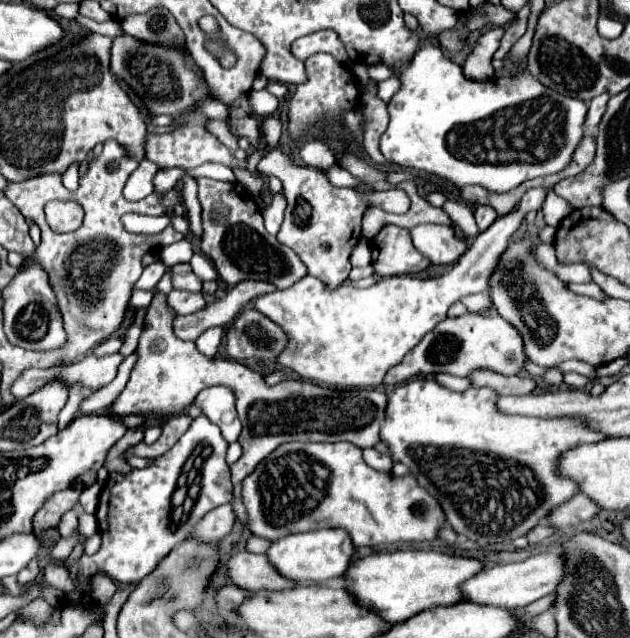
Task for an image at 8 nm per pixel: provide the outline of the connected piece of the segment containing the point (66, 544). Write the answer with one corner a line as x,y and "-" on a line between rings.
78,528
75,529
74,533
68,538
60,538
54,548
52,549
50,555
53,561
62,561
58,563
63,563
66,558
70,555
72,549
79,542
79,531

